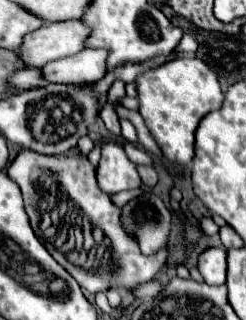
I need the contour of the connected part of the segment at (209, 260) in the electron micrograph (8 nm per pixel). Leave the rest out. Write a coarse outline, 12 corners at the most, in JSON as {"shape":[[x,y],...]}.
{"shape":[[207,248],[197,268],[207,284],[225,284],[227,250]]}

